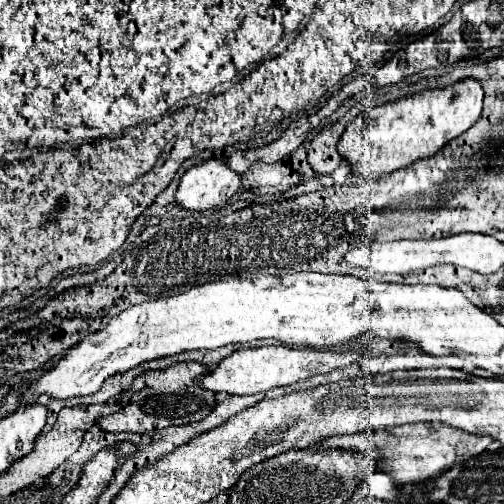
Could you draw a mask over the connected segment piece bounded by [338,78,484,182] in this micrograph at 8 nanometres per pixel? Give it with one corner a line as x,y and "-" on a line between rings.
464,78
450,88
430,88
394,98
388,104
372,108
368,114
360,112
346,126
338,142
338,152
352,164
352,172
374,182
380,174
404,168
422,156
432,156
452,138
466,132
478,120
482,100
484,90
476,78

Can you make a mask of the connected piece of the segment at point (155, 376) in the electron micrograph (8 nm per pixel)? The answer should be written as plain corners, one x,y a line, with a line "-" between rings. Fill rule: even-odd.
178,362
164,370
144,370
132,380
132,386
120,392
116,400
120,410
112,416
98,418
98,426
104,432
152,432
176,424
190,424
210,414
214,406
214,392
206,392
194,384
194,380
208,368
198,362

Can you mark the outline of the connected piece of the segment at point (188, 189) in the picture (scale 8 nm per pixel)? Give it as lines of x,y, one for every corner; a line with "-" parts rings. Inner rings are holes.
224,158
204,160
184,172
176,190
176,200
190,210
208,210
226,206
228,198
240,188
240,174

